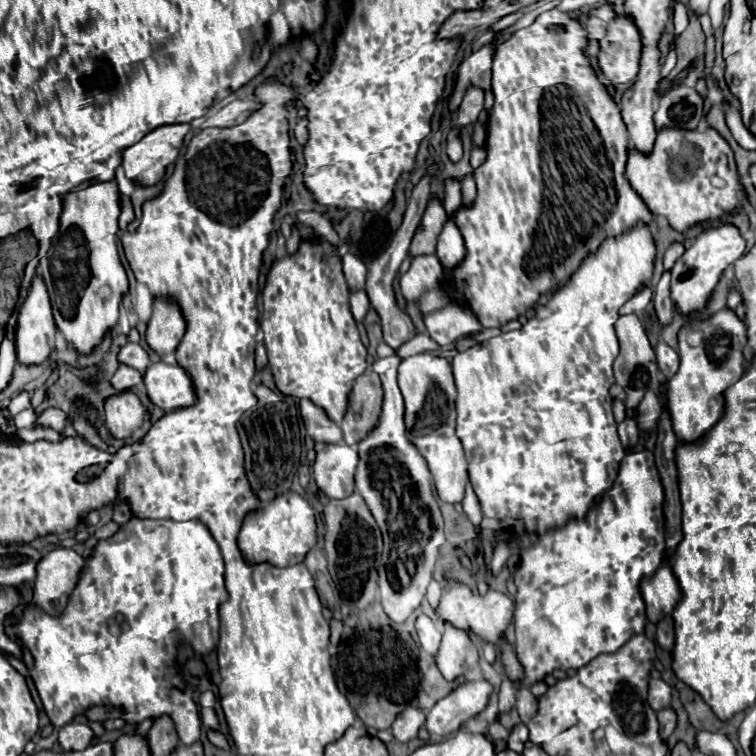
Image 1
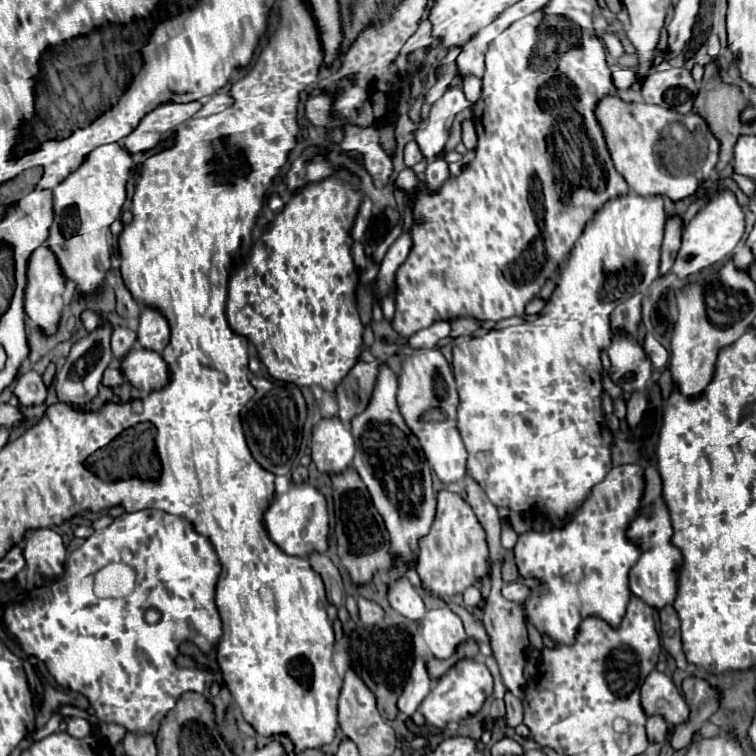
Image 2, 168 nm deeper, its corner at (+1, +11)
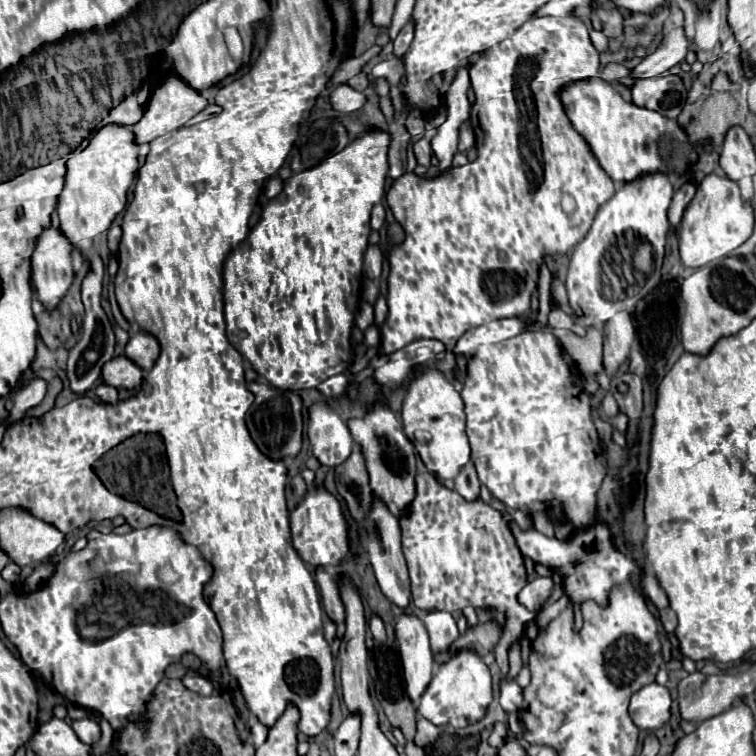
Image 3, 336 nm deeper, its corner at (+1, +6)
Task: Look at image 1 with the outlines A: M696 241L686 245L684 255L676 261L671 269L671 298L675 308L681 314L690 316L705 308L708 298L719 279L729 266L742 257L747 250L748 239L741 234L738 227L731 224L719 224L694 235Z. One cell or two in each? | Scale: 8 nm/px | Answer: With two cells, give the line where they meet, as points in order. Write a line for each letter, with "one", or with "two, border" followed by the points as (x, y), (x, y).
A: one

